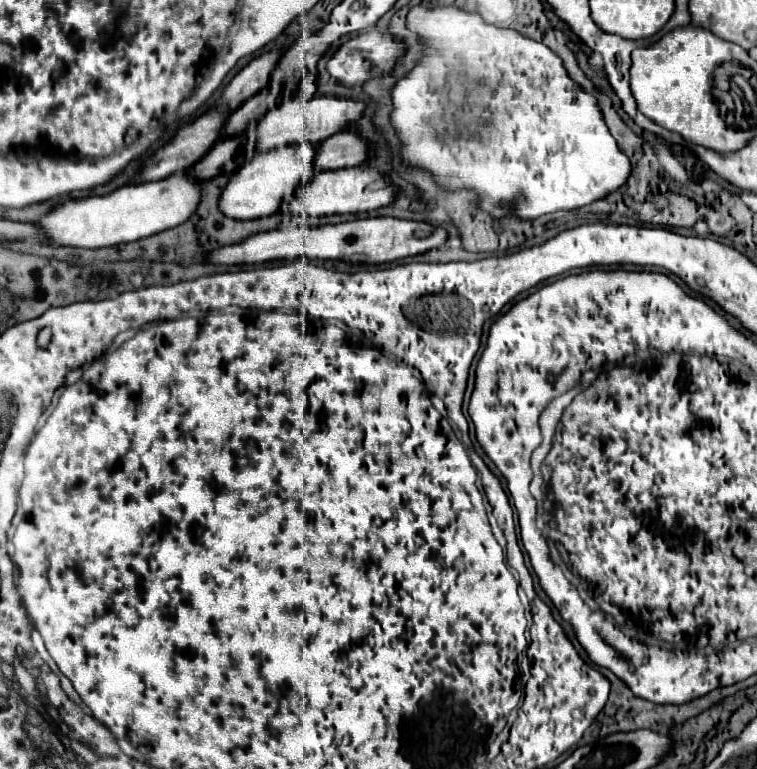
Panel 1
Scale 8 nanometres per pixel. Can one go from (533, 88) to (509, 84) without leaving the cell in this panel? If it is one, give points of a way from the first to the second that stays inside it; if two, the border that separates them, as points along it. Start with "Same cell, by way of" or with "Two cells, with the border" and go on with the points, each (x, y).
Same cell, by way of (522, 83)

